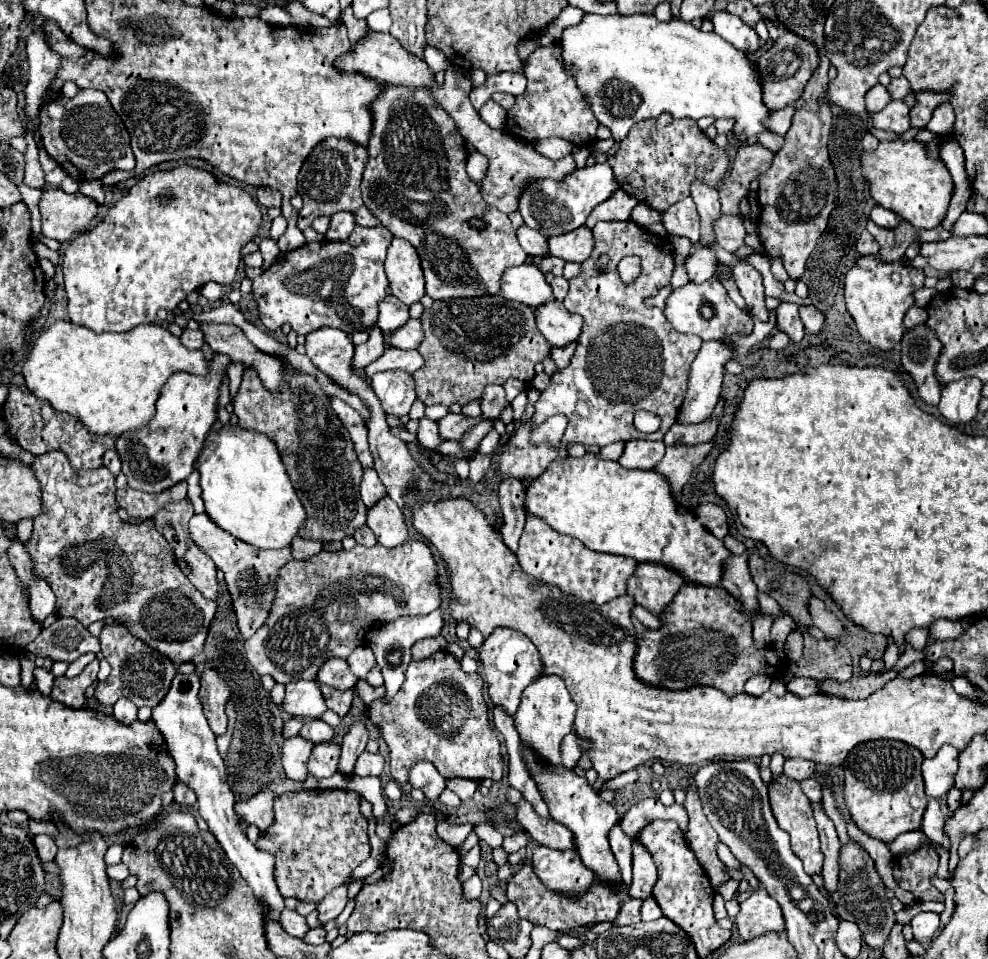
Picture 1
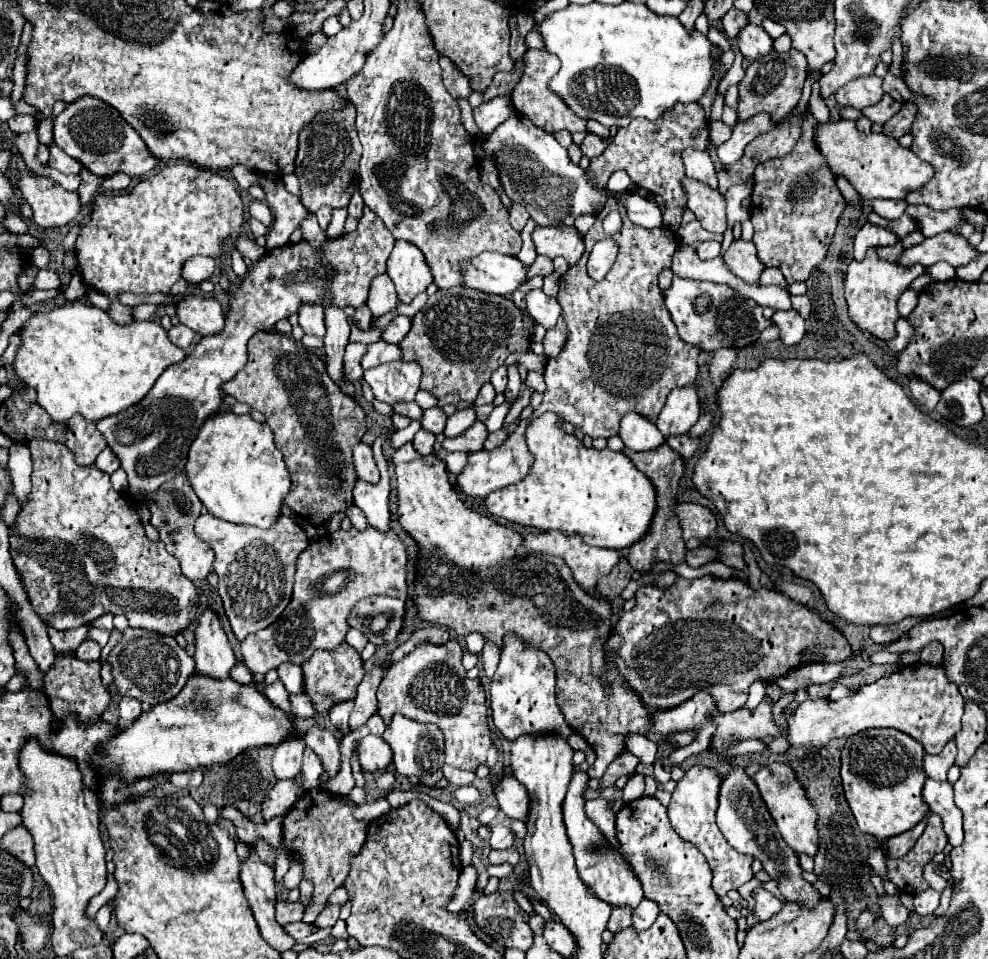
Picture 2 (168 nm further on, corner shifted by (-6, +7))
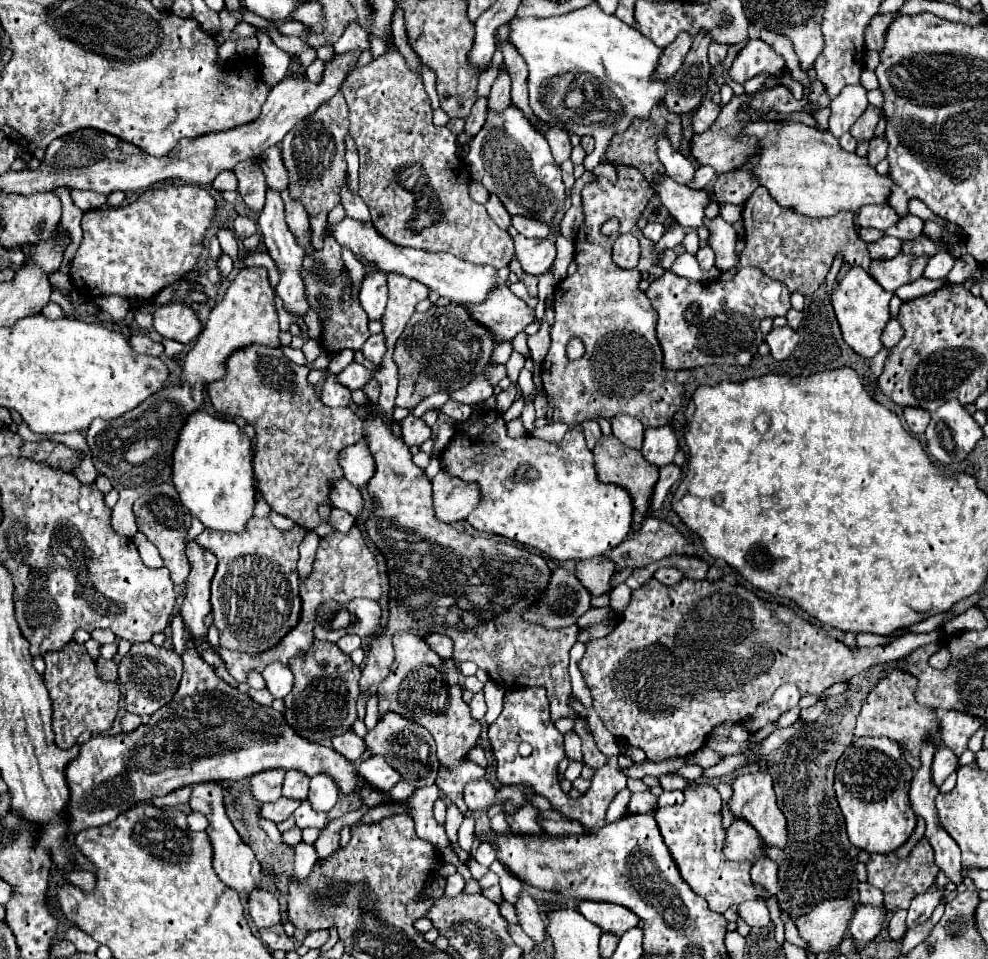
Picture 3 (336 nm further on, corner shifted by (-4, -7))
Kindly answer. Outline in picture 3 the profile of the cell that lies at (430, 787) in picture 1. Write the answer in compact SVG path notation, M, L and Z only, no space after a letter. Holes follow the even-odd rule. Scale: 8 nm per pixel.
M386 713L376 723L376 727L366 733L364 743L366 743L366 751L384 757L388 765L392 765L402 775L402 779L412 783L414 787L426 787L436 781L438 767L440 767L440 761L436 757L436 743L432 735L418 723L412 723L396 713Z

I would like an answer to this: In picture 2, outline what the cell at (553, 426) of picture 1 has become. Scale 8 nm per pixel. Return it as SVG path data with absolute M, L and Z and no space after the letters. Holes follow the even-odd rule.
M544 413L526 427L526 443L534 455L532 471L516 485L508 485L484 499L492 515L540 531L558 529L578 533L588 545L608 549L628 549L646 537L656 509L652 481L634 469L624 453L612 449L586 447L564 431L558 413Z

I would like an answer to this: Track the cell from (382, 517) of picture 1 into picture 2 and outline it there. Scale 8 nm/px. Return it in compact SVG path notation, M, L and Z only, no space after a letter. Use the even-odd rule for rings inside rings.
M396 428L385 429L372 445L375 462L380 469L380 481L376 485L358 481L354 487L354 505L358 505L368 523L378 531L390 531L392 513L390 513L390 463L384 457L383 442Z

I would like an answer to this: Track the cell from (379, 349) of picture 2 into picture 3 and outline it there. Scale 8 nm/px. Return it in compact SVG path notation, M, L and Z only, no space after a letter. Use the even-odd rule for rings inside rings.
M352 361L346 369L342 369L342 371L336 375L336 379L338 379L338 383L342 383L342 385L348 387L350 391L354 391L354 389L362 389L362 387L372 379L372 375L374 375L374 371L368 371L368 369L362 367L360 363Z

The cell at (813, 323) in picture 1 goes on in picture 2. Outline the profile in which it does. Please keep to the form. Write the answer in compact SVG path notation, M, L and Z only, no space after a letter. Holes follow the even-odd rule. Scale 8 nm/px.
M802 295L802 297L792 297L792 307L794 307L794 309L796 309L804 319L810 317L812 305L810 305L810 299L808 299L806 295Z

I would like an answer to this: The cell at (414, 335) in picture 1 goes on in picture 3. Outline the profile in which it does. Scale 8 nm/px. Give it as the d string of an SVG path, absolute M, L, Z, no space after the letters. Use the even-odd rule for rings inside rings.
M378 333L378 335L370 335L370 337L366 339L366 343L360 347L360 351L362 351L362 355L364 355L368 361L380 365L382 357L384 357L384 353L386 353L384 335L382 335L382 333Z

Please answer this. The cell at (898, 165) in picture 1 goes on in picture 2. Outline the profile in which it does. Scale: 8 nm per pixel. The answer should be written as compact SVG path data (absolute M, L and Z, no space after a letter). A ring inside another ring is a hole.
M830 121L826 125L818 125L816 143L820 153L826 157L832 173L844 175L862 199L904 199L908 193L920 189L934 177L934 167L908 147L902 147L898 139L886 137L886 133L860 133L854 121Z

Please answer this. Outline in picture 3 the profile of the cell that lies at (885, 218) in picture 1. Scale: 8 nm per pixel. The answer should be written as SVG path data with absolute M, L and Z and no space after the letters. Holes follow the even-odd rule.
M868 205L868 207L862 207L858 211L858 225L860 227L874 227L874 229L880 229L880 231L886 231L888 227L896 225L900 217L896 215L896 211L892 211L890 205Z

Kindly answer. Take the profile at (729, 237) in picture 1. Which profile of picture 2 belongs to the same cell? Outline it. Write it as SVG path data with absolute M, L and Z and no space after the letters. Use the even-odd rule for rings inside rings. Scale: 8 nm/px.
M684 179L684 189L688 193L688 209L696 215L706 231L724 233L728 229L726 219L726 199L708 185L694 179Z

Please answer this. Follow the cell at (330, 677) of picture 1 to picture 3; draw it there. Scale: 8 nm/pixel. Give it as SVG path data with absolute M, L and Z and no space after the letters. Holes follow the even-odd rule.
M314 641L304 655L290 659L290 671L294 675L294 687L292 693L284 697L284 719L300 737L312 743L324 743L352 729L358 719L356 699L360 693L360 667L352 663L350 655L344 655L336 643Z

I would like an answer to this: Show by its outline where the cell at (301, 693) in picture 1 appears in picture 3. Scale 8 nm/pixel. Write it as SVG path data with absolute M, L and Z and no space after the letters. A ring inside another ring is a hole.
M270 663L270 665L262 671L262 677L264 677L264 681L266 681L266 689L268 689L270 695L276 697L276 699L284 699L284 697L292 691L294 677L292 677L288 665L284 665L284 663Z

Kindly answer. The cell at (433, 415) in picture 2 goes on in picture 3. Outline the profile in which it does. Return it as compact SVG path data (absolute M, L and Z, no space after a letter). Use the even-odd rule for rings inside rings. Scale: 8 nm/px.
M412 413L406 419L402 419L398 425L402 429L400 435L402 435L402 441L406 445L420 445L422 441L426 441L426 439L432 437L432 429L422 419L414 417Z

